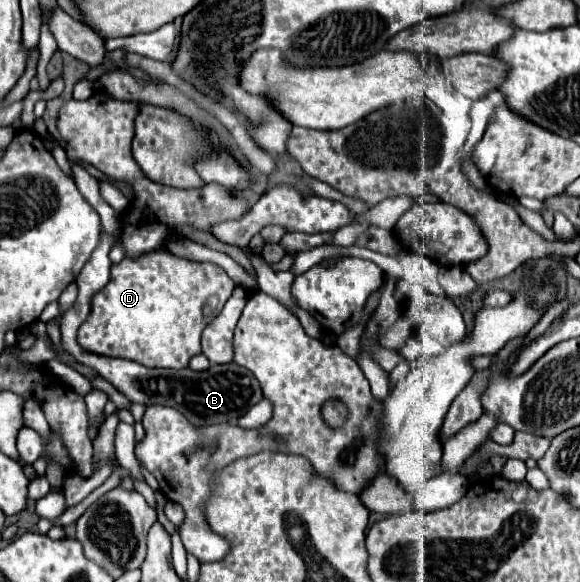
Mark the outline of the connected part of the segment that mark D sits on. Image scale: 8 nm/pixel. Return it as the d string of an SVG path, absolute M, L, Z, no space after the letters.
M169 251L147 253L139 261L127 261L111 267L111 279L99 295L93 297L91 315L79 327L79 343L83 349L97 355L117 355L139 361L149 367L183 369L191 357L201 353L201 333L217 317L235 289L233 279L215 263L195 263L181 259Z

